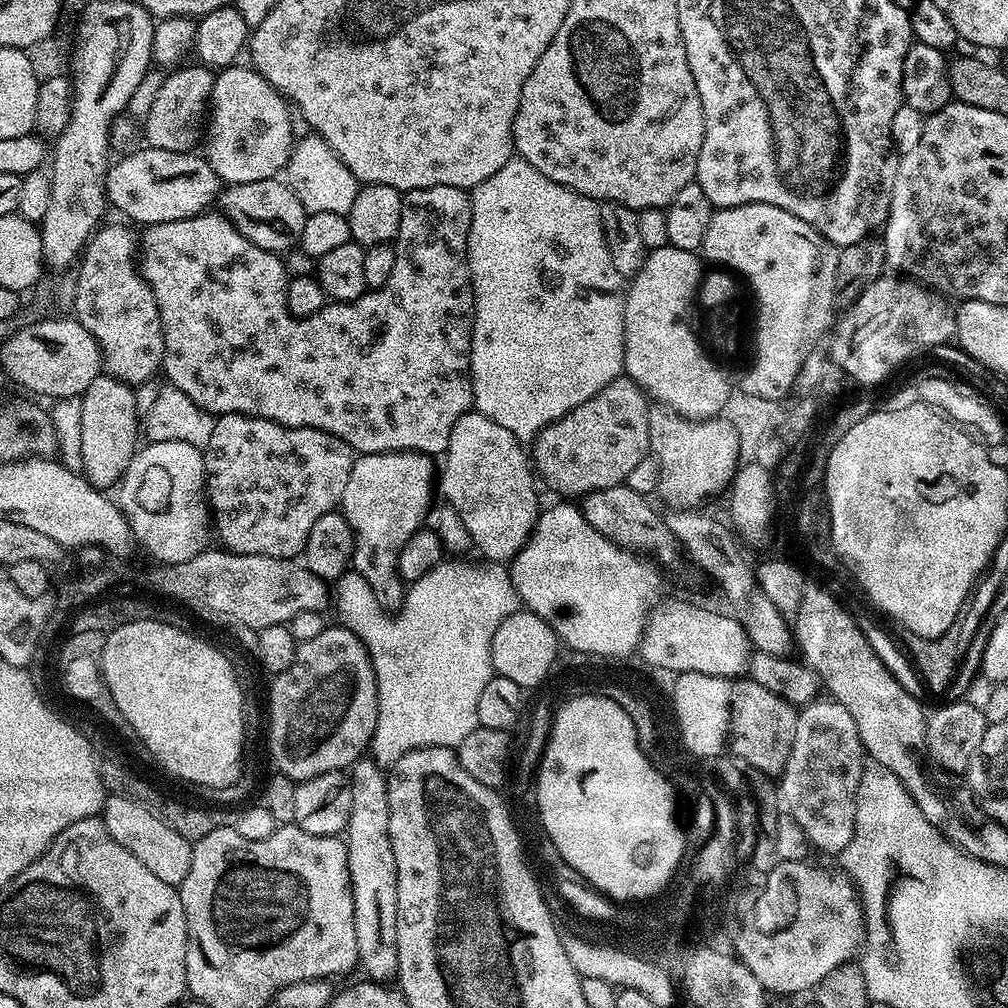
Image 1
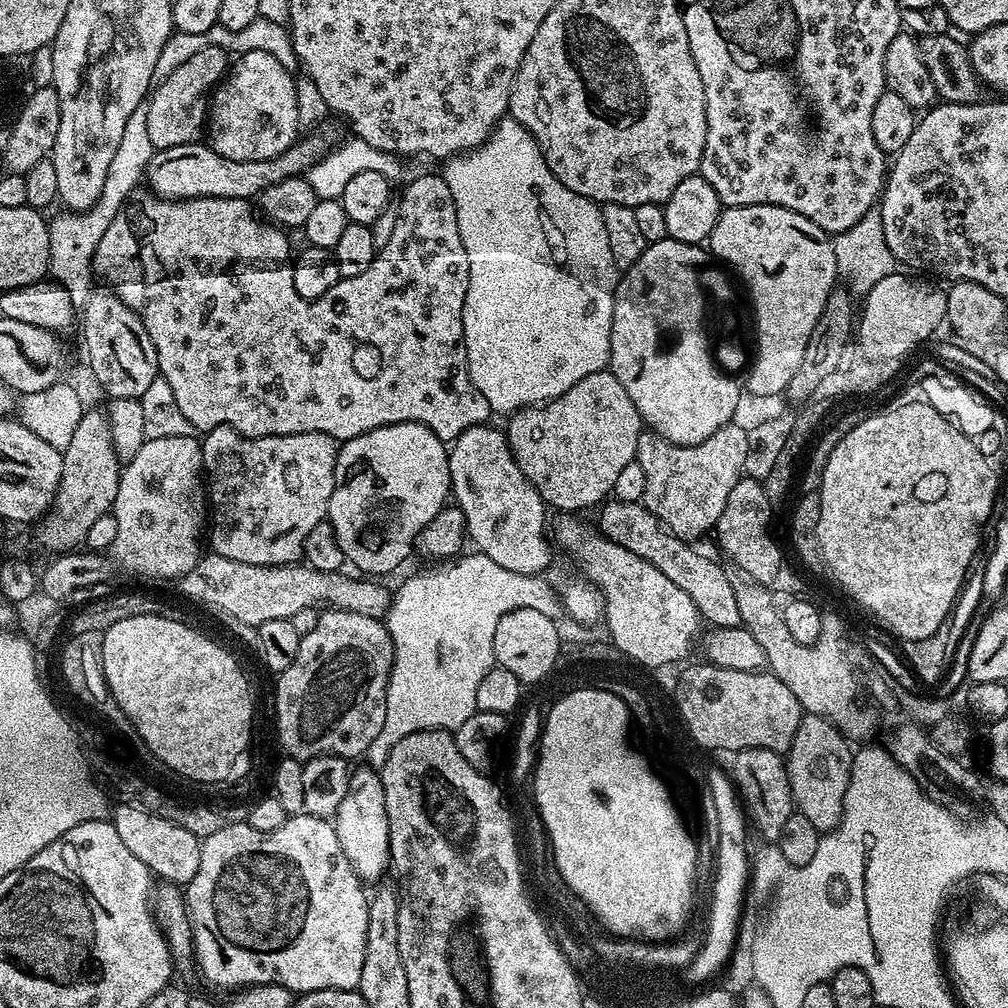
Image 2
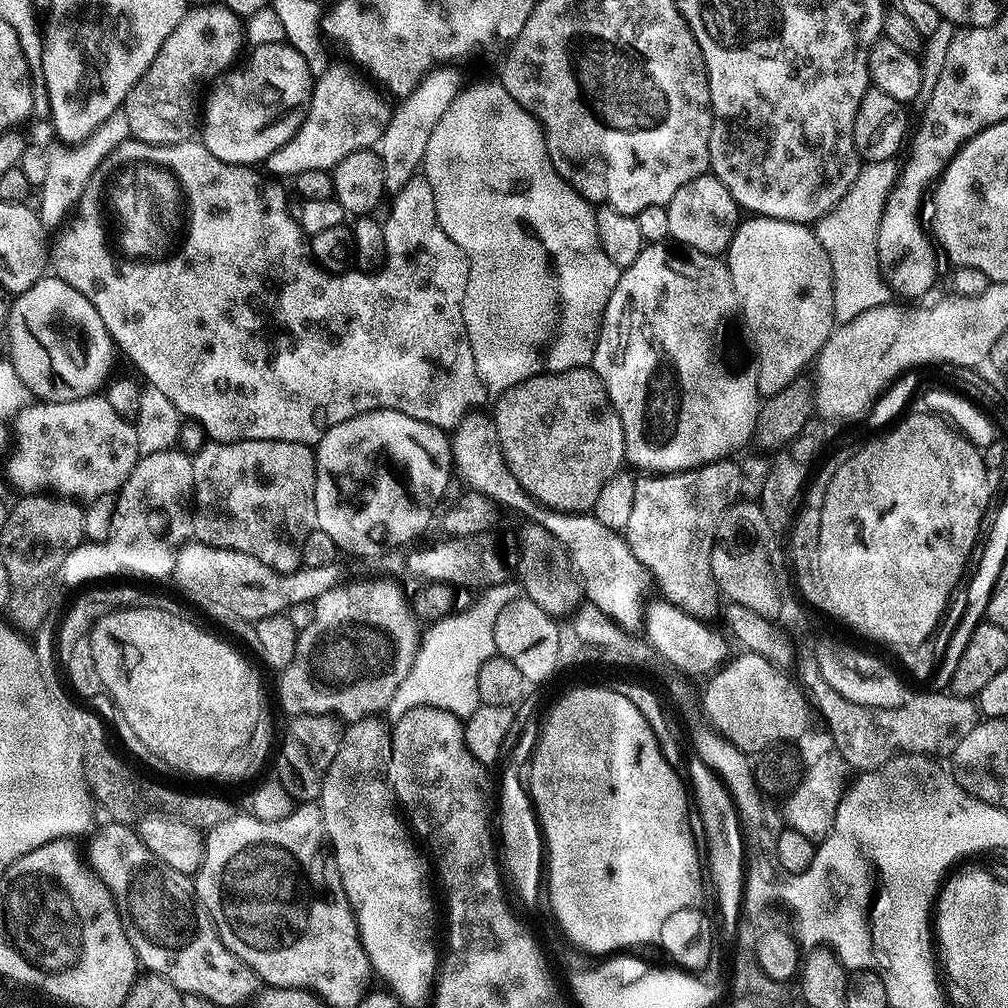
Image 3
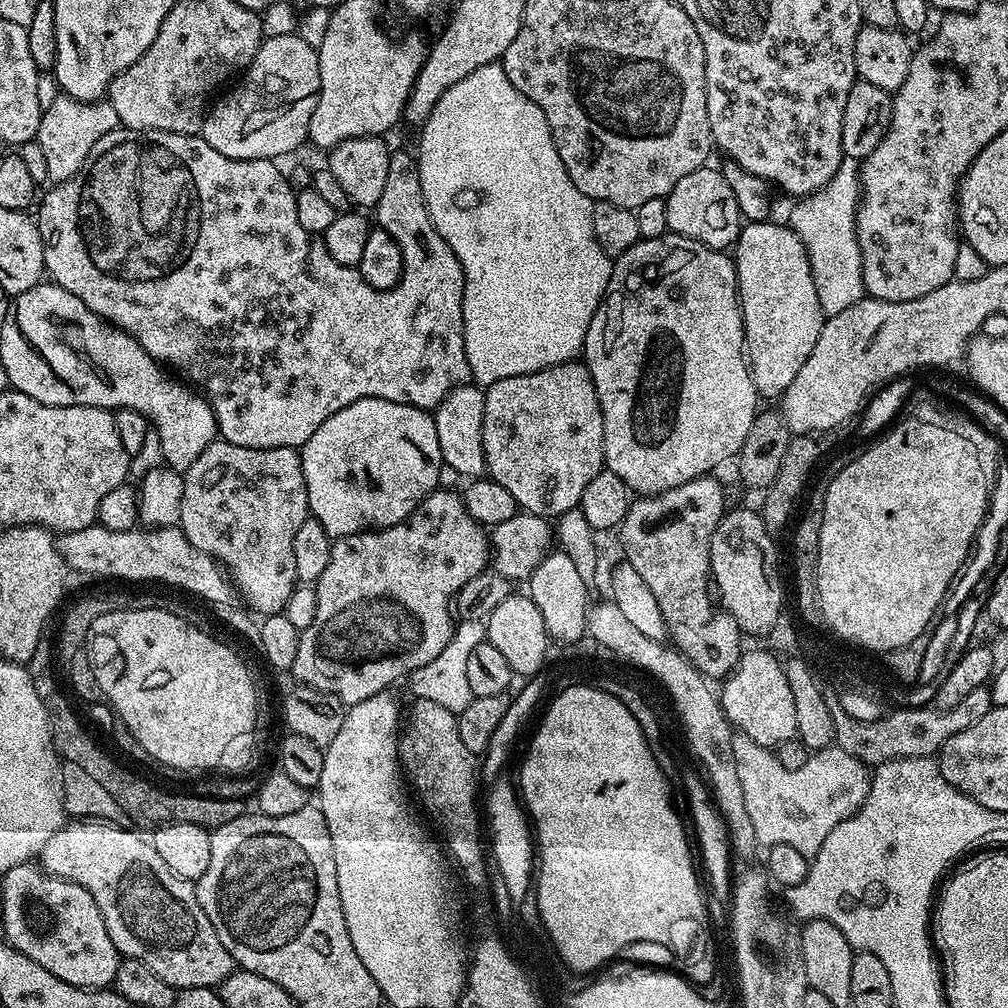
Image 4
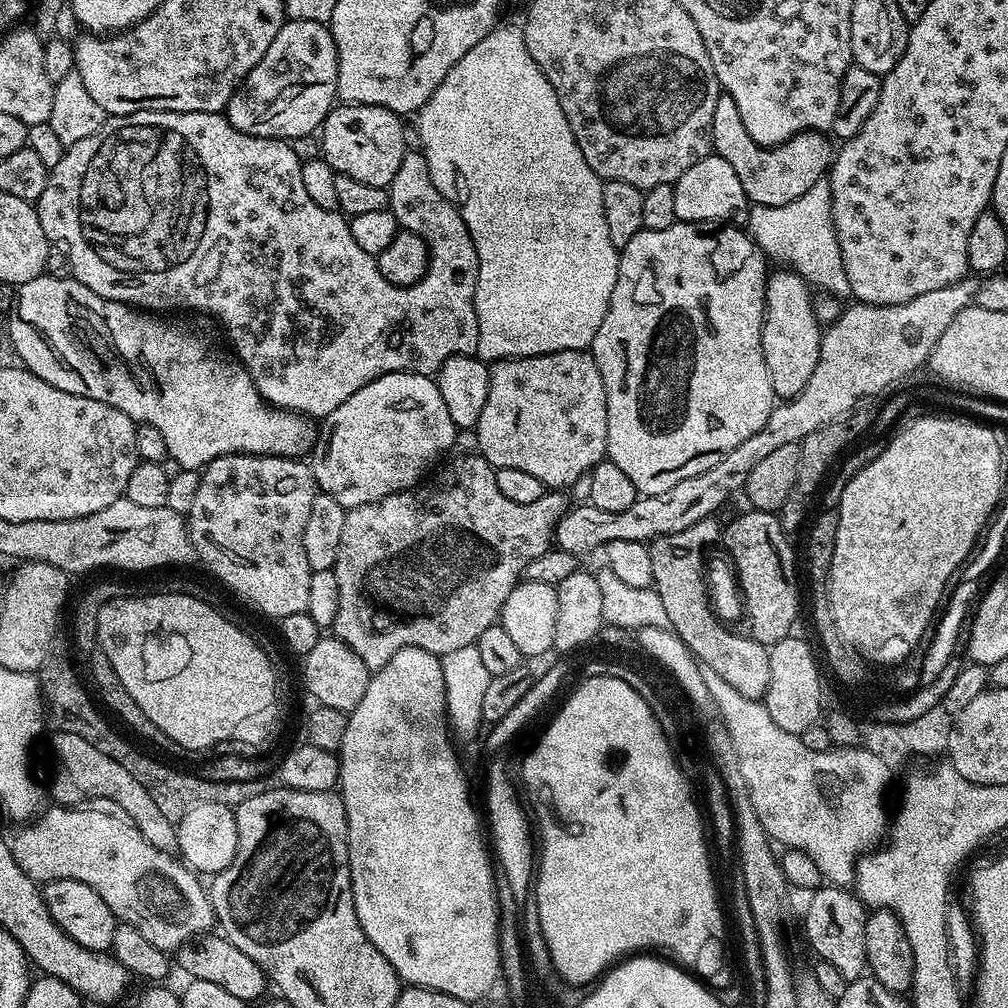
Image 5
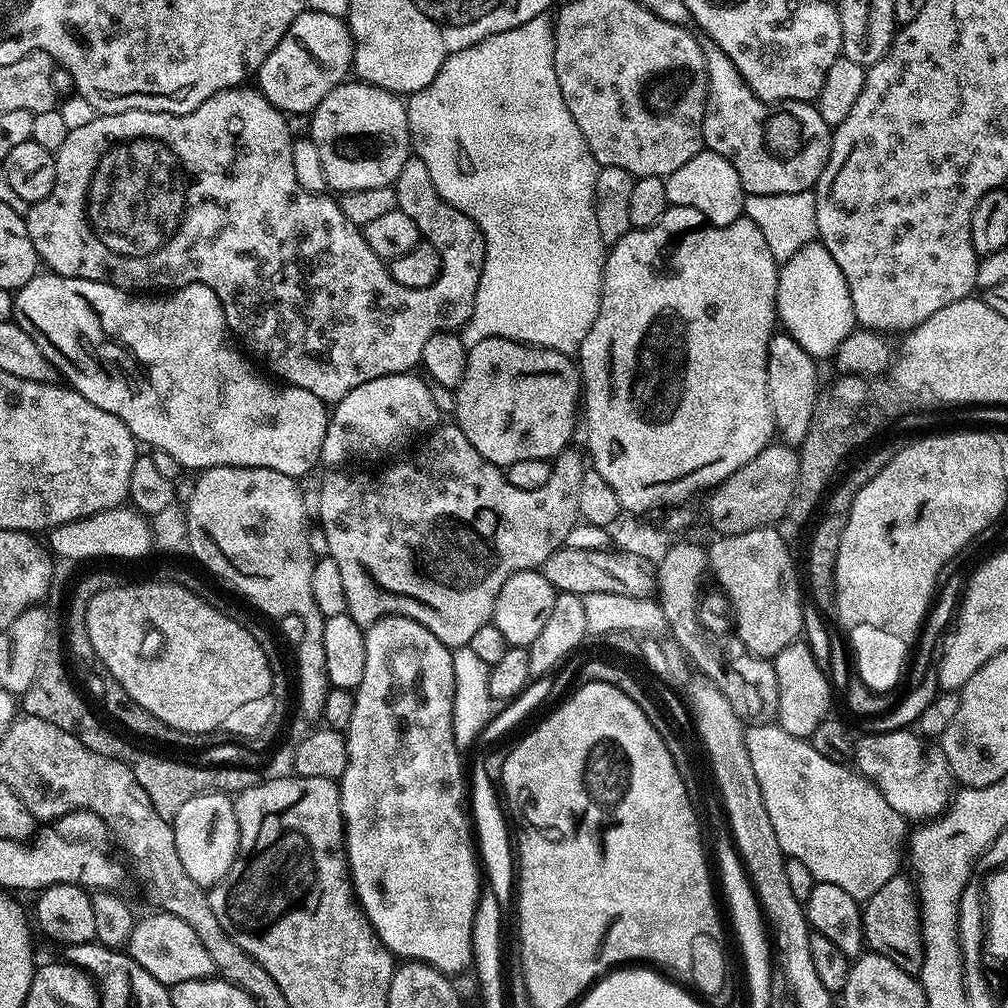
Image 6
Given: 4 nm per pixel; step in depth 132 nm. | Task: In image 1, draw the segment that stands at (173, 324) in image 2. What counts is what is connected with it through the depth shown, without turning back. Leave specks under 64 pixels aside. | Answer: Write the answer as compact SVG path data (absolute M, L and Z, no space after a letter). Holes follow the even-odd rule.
M430 186L426 190L410 190L403 193L404 201L402 202L402 222L400 229L394 241L396 257L394 258L394 270L390 274L390 278L386 278L386 282L380 288L374 288L364 293L364 295L351 302L328 302L322 310L318 310L318 314L313 316L292 316L286 302L286 290L288 289L289 274L284 268L283 259L275 252L267 252L258 246L254 246L254 242L250 242L250 238L246 238L242 234L238 234L238 230L227 216L216 210L205 210L199 216L191 216L185 220L178 222L166 222L165 224L149 224L142 232L142 247L138 252L138 271L144 277L146 283L150 286L150 290L156 299L156 305L160 311L160 321L164 327L164 362L162 365L163 375L166 377L167 383L172 384L178 390L182 390L182 394L186 394L186 398L190 398L190 402L194 402L200 408L204 408L207 412L213 414L223 414L226 412L237 412L243 416L260 416L264 420L272 420L276 424L281 424L287 428L317 428L323 432L329 432L331 436L336 436L342 442L346 442L348 447L356 454L378 454L379 452L423 452L424 455L433 458L439 457L447 452L448 443L450 442L450 430L454 430L454 422L458 422L458 418L462 418L468 412L473 411L474 401L472 398L472 319L474 318L474 294L472 293L472 275L468 269L468 235L470 234L470 222L472 221L472 202L469 193L463 188L455 188L454 186Z

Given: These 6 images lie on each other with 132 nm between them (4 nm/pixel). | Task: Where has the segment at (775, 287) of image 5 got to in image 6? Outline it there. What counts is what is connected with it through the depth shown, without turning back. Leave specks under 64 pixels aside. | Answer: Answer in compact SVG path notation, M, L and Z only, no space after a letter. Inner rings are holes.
M773 335L768 347L768 389L770 390L770 406L774 414L776 431L781 441L799 446L806 438L806 430L810 430L810 422L814 417L816 401L822 392L820 380L816 377L817 361L790 335Z

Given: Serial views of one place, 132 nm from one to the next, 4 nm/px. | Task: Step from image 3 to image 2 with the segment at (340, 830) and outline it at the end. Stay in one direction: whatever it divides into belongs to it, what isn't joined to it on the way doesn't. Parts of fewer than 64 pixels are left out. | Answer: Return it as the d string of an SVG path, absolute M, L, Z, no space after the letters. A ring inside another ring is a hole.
M361 766L348 777L348 792L342 798L334 817L338 842L361 881L369 882L390 868L388 854L388 819L384 787L377 769Z

